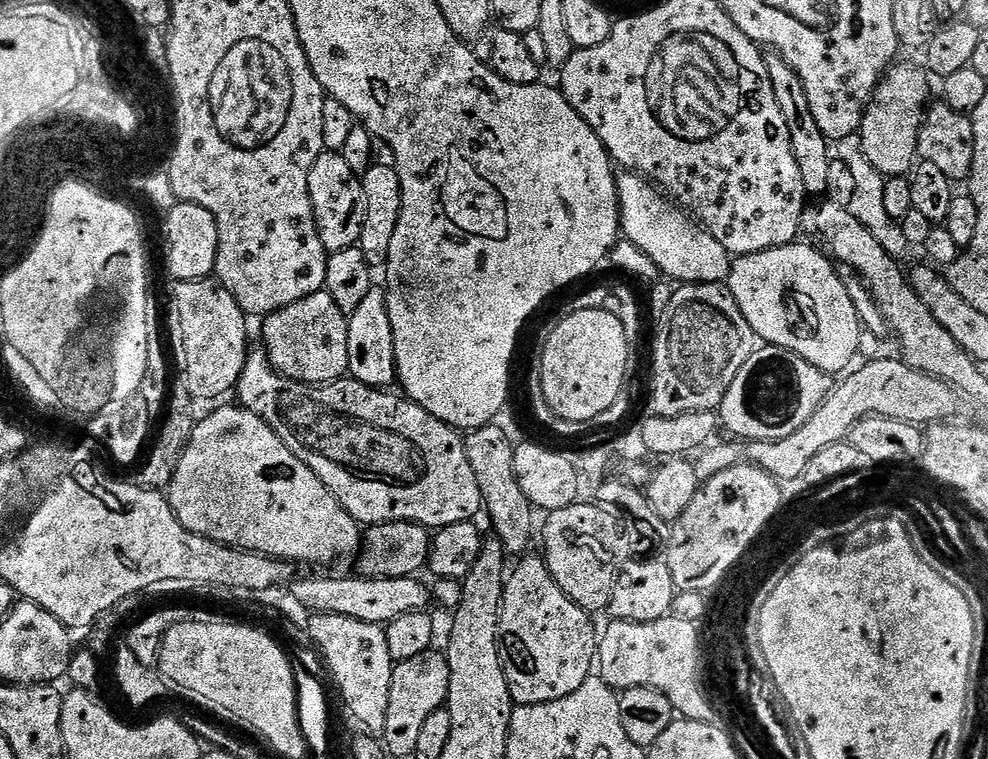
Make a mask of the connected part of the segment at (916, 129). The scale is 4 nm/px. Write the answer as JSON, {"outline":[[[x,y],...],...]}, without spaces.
{"outline":[[[899,64],[893,65],[880,81],[864,112],[860,131],[861,148],[871,164],[888,178],[907,175],[914,158],[917,159],[920,131],[932,100],[929,71],[914,64]]]}

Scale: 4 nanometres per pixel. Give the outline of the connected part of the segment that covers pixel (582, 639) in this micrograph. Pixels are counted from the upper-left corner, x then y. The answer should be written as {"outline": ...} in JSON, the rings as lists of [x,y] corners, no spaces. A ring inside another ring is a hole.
{"outline":[[[525,555],[521,559],[525,560],[513,572],[511,569],[504,586],[504,607],[500,609],[502,648],[506,653],[508,682],[516,704],[554,702],[566,698],[566,694],[574,694],[574,690],[593,675],[598,660],[598,628],[596,632],[593,617],[560,589],[547,563],[532,555]]]}

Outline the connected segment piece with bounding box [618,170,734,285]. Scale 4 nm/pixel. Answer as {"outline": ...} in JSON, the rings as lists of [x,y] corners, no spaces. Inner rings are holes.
{"outline":[[[625,171],[619,177],[620,217],[622,232],[627,239],[632,240],[647,254],[657,269],[667,279],[686,284],[720,284],[728,275],[734,272],[734,257],[726,246],[714,238],[709,229],[697,222],[685,209],[677,206],[657,185],[649,182],[645,177],[631,171]]]}

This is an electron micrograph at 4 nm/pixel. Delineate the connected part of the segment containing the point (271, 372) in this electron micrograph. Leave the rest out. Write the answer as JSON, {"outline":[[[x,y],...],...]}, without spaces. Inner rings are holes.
{"outline":[[[260,346],[249,351],[242,378],[234,392],[240,395],[239,403],[243,407],[263,414],[273,425],[283,429],[287,439],[299,449],[298,455],[314,469],[322,483],[361,526],[410,522],[429,530],[439,530],[454,522],[472,520],[479,512],[481,515],[485,498],[468,457],[465,437],[446,422],[434,418],[434,414],[417,404],[415,399],[395,396],[392,390],[364,385],[353,378],[333,380],[331,384],[292,380],[281,376],[268,363],[268,353]]]}

